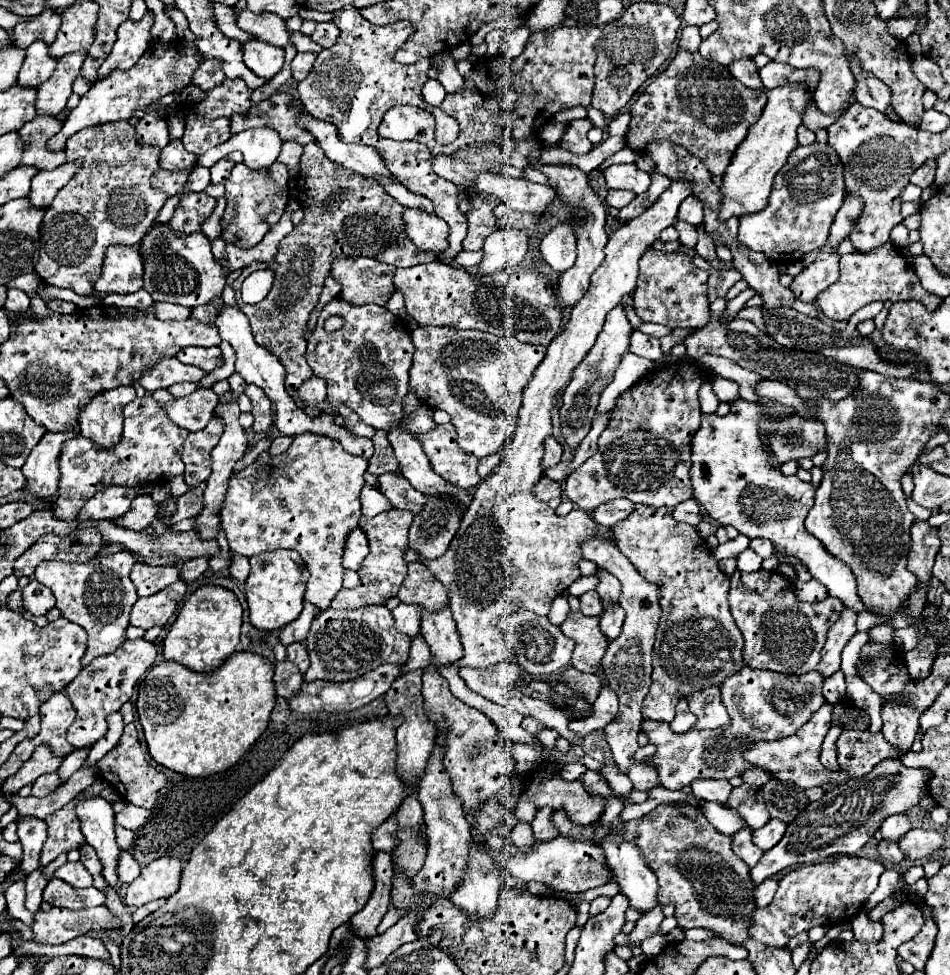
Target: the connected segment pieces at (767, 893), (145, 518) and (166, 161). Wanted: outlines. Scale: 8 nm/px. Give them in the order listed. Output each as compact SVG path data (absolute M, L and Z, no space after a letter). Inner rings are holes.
M768 878L768 880L764 880L764 882L762 882L762 884L756 888L756 896L754 896L754 900L756 900L756 906L758 906L758 908L764 908L764 906L768 906L768 904L772 902L772 898L774 898L776 890L778 890L778 882L776 882L774 878Z
M136 496L132 500L130 510L124 516L116 518L114 524L120 524L128 530L138 530L140 532L146 526L150 526L150 522L156 518L156 512L158 512L158 506L152 500L152 496Z
M170 140L170 144L160 154L160 168L170 172L192 170L196 166L196 160L198 158L182 146L182 140Z

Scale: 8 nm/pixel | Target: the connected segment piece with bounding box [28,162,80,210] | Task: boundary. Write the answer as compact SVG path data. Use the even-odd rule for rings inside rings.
M72 162L72 164L62 164L50 172L38 172L32 178L32 190L28 196L32 206L40 208L40 210L48 208L52 204L54 196L58 194L58 190L68 184L68 180L76 174L78 168L80 168L80 164Z

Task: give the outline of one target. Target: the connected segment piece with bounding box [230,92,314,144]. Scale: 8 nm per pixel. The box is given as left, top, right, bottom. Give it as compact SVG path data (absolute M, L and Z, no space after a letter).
M278 92L260 104L252 104L252 108L246 114L232 116L230 132L238 134L248 128L268 126L276 130L282 140L286 140L286 136L294 136L294 140L300 140L302 144L314 142L310 132L296 126L300 112L302 112L302 102L298 98L294 98L290 92Z

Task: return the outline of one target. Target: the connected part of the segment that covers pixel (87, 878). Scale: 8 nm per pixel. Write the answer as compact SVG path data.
M66 862L64 866L60 866L54 872L54 878L64 880L66 884L70 884L74 888L88 888L88 886L92 886L92 876L84 868L82 862Z

